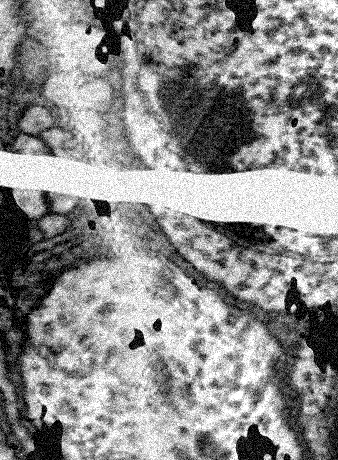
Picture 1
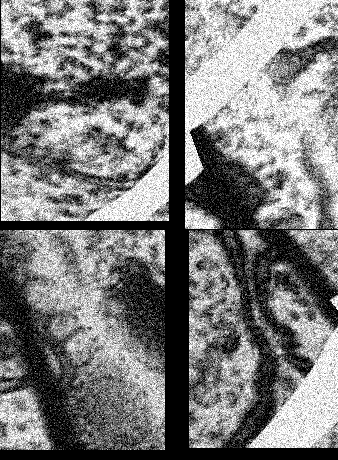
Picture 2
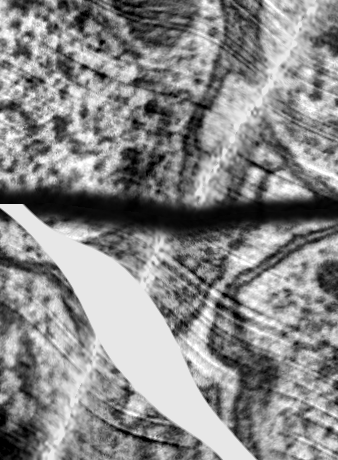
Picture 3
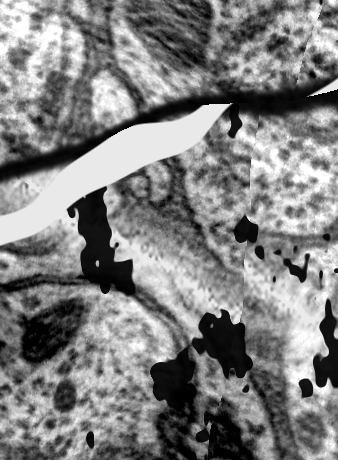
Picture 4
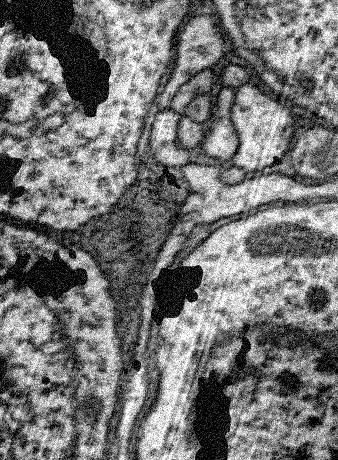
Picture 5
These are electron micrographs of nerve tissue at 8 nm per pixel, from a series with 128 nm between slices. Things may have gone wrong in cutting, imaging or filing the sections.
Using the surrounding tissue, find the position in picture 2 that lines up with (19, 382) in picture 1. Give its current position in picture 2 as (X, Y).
(244, 270)

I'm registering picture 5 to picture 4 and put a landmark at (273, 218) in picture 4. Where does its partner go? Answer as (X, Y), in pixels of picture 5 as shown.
(84, 219)

